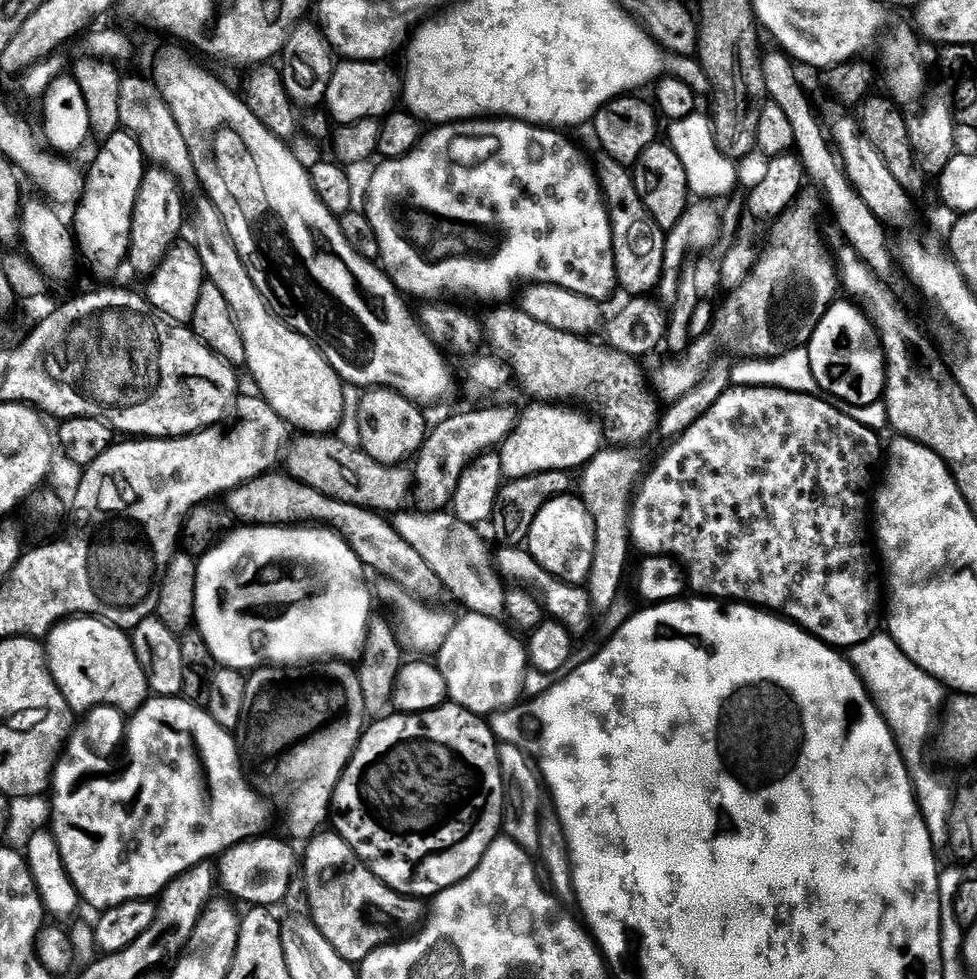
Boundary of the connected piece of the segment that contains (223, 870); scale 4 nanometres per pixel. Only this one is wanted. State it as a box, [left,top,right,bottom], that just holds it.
[216,837,296,907]

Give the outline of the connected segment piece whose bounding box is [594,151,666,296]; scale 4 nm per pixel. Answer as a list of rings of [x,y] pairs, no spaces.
[[[601,151],[598,158],[600,161],[595,161],[594,170],[598,175],[600,186],[604,194],[604,199],[608,206],[608,217],[612,223],[612,249],[614,250],[614,262],[616,263],[616,282],[621,293],[624,291],[629,292],[629,294],[632,296],[644,296],[651,290],[652,287],[655,286],[656,283],[661,283],[661,281],[664,280],[664,255],[666,254],[666,246],[664,245],[664,242],[666,239],[666,232],[665,229],[659,228],[658,225],[656,225],[654,218],[650,214],[650,210],[646,210],[646,206],[642,202],[642,198],[636,189],[635,175],[633,175],[633,173],[629,171],[625,165],[618,163],[616,160],[612,160],[610,158],[610,154],[606,154],[605,152]]]

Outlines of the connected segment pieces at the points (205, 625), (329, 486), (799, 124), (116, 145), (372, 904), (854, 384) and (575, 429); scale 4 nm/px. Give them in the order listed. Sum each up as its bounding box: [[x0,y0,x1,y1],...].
[[194,526,374,670],[282,434,410,514],[763,51,892,282],[72,132,146,280],[302,830,421,962],[806,303,885,408],[498,402,602,481]]

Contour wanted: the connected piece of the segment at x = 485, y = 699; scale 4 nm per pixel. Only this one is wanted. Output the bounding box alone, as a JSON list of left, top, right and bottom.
[438,611,530,718]

